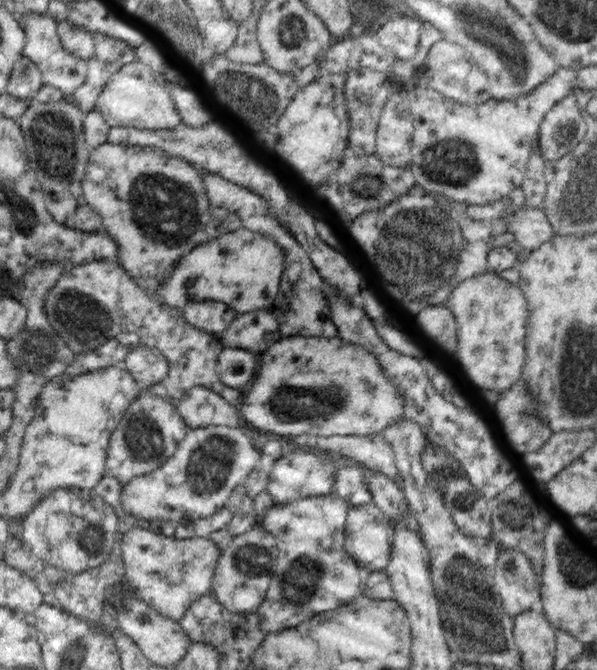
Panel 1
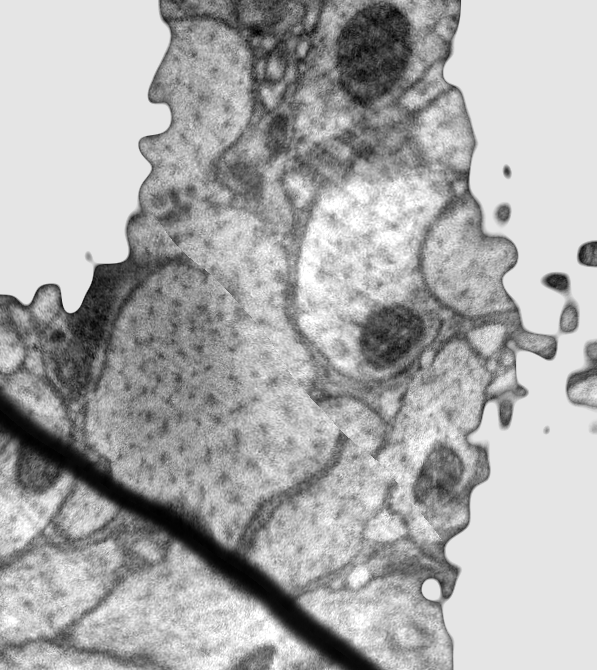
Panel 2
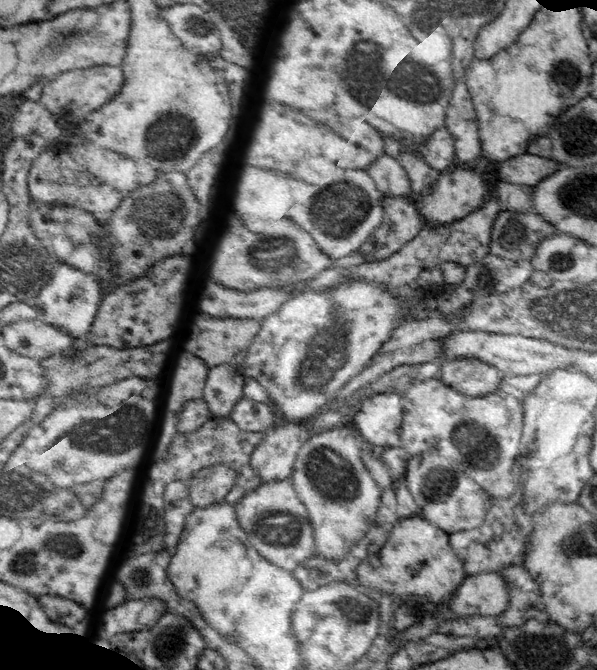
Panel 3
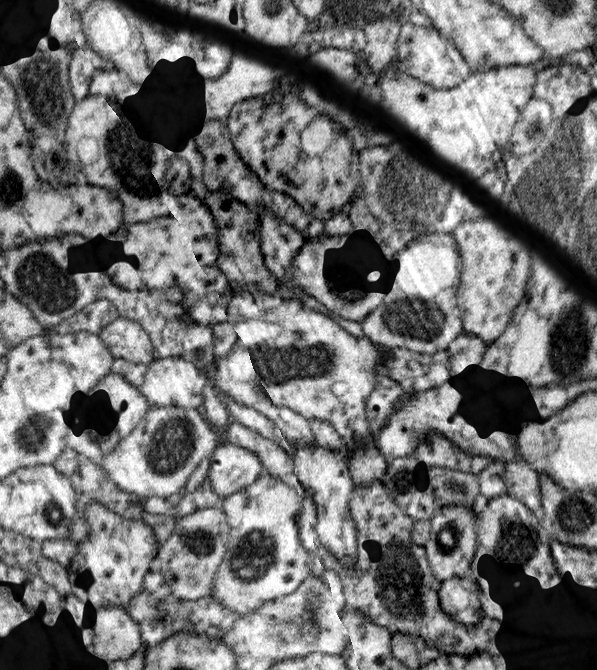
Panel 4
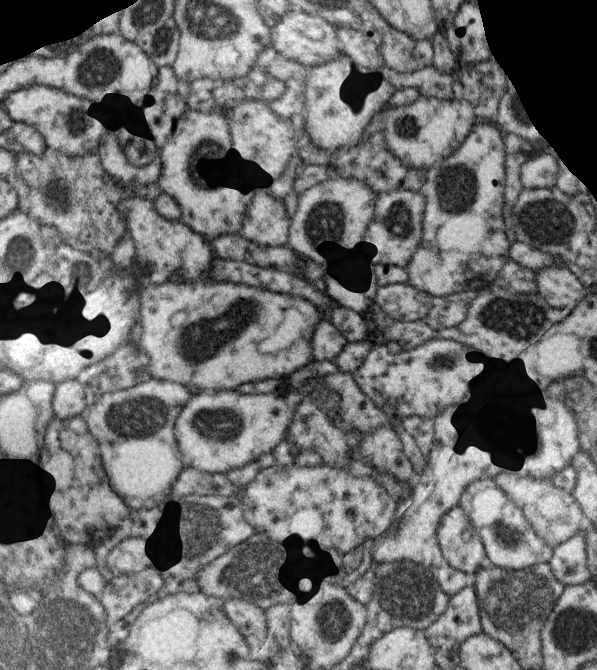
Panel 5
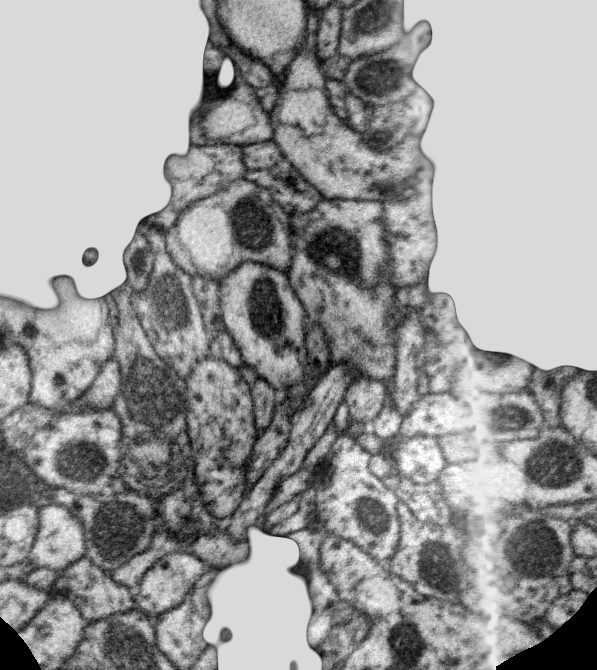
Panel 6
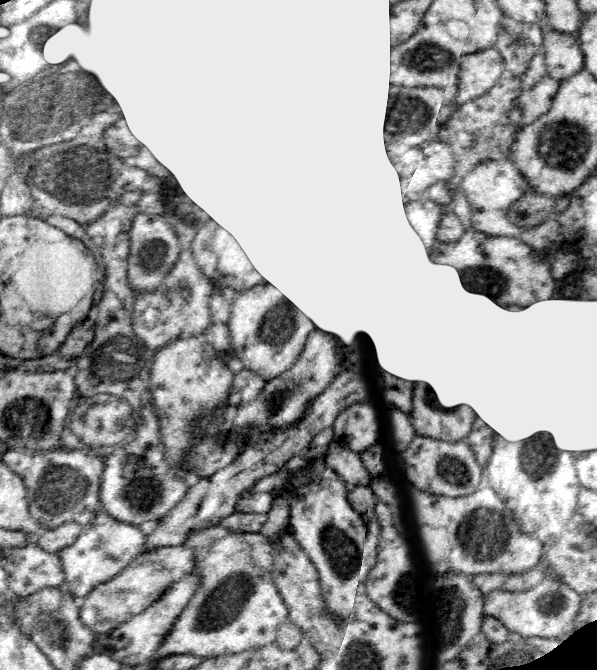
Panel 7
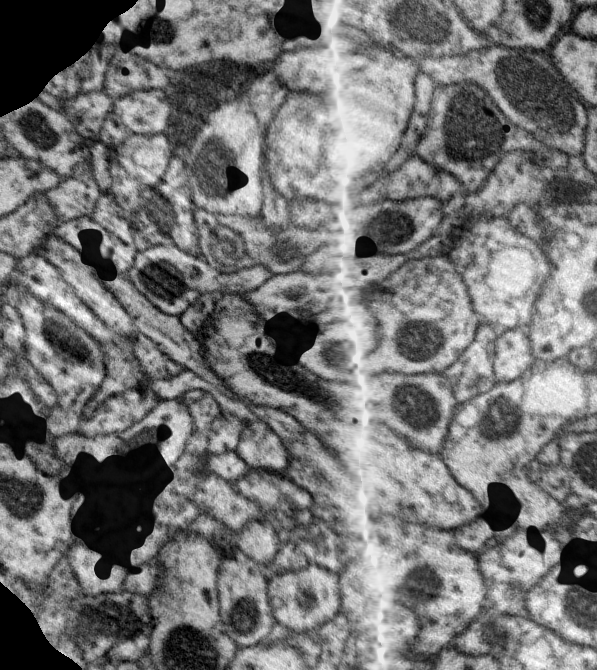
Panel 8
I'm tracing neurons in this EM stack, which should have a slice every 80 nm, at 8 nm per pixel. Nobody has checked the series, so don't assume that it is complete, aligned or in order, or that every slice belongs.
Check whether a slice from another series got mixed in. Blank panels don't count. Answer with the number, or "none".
2

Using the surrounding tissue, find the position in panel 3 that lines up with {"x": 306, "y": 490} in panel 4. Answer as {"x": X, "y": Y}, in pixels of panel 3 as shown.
{"x": 460, "y": 370}

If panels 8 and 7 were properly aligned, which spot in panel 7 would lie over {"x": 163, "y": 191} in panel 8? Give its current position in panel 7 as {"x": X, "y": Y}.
{"x": 40, "y": 481}

